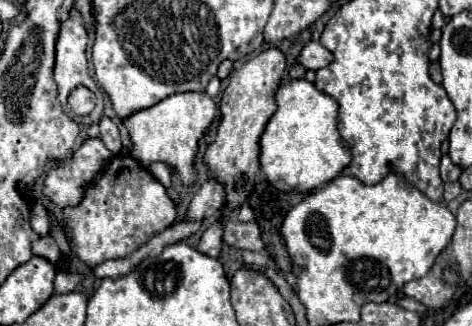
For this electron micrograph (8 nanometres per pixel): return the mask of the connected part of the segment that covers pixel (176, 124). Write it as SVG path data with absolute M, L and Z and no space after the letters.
M182 92L172 94L158 104L138 110L124 118L124 126L134 142L132 158L136 158L142 166L150 166L152 162L166 162L170 168L178 170L184 184L192 184L196 178L194 172L194 156L198 150L198 140L208 130L216 116L216 104L206 92Z

